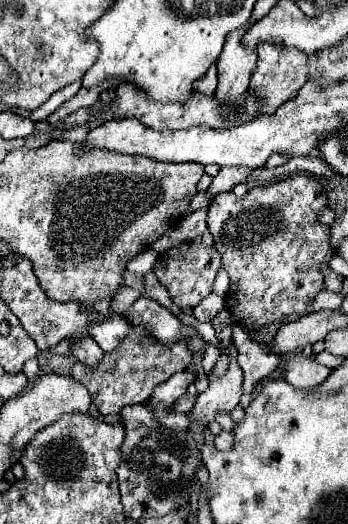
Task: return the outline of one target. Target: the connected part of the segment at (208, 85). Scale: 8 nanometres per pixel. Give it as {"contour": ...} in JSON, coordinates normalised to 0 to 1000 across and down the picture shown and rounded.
{"contour":[[[612,122],[595,141],[583,149],[572,149],[560,160],[555,160],[560,172],[572,176],[595,176],[595,179],[612,179],[618,168],[624,168],[624,122]]]}

